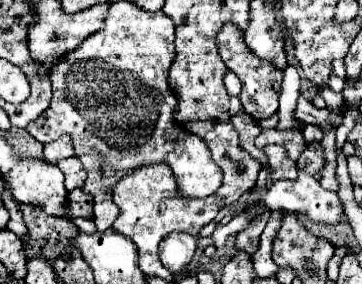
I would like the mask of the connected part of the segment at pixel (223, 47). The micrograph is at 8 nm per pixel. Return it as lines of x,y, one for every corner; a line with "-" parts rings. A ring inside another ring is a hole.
227,24
227,26
223,28
223,32
219,32
217,44
219,44
219,54
223,56
227,68
229,68
231,72
235,72
235,74
239,76
241,84
243,84
243,90
241,90
241,94
239,94
241,104
243,104
243,110
245,110
251,118
255,118
255,120
263,120
263,118
269,118
271,114
275,114
275,112
277,112
277,104
279,104
281,72
275,70
275,68
271,68
271,64
259,60
259,58
247,48
247,44
241,40
241,32
239,32
235,26
231,26
231,24

